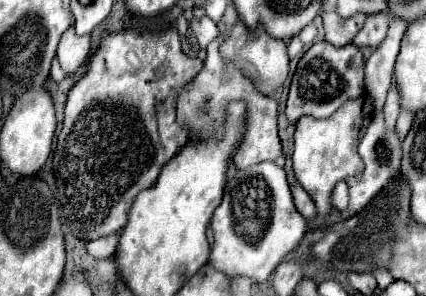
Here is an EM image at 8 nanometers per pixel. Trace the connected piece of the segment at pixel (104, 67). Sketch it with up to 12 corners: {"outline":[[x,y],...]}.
{"outline":[[176,29],[102,37],[54,151],[78,239],[188,143]]}

